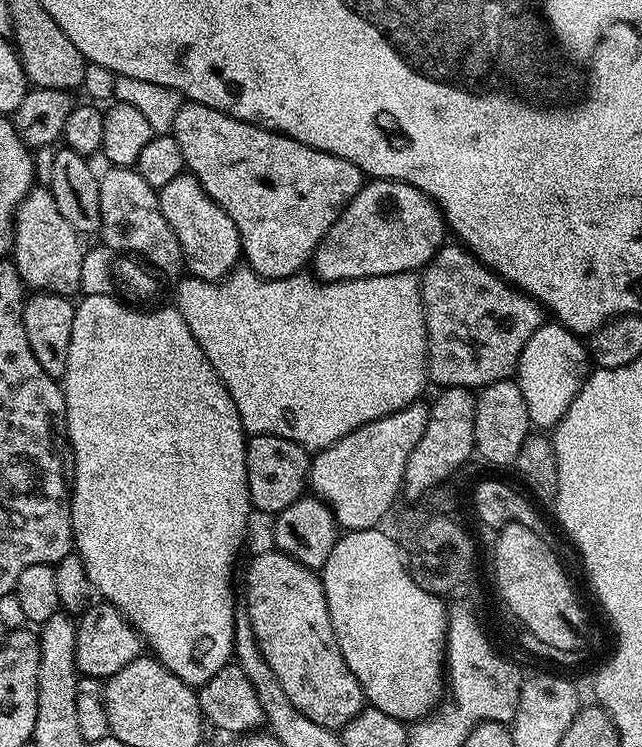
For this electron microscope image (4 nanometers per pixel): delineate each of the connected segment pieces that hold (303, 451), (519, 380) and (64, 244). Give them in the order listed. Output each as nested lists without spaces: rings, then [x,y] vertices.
[[[249,435],[244,446],[244,453],[246,454],[248,497],[251,498],[252,507],[257,513],[259,511],[269,512],[269,514],[281,512],[286,510],[286,506],[290,506],[305,495],[309,487],[309,449],[303,448],[290,438]]]
[[[545,322],[530,334],[530,342],[516,363],[514,379],[526,398],[528,423],[536,430],[555,429],[556,423],[570,410],[570,402],[587,380],[590,371],[590,352],[585,341],[570,329],[555,322]]]
[[[34,186],[16,207],[10,259],[29,289],[72,298],[80,292],[82,282],[82,258],[86,248],[80,245],[80,240],[70,222],[62,218],[58,202],[54,202],[54,194],[50,189]]]

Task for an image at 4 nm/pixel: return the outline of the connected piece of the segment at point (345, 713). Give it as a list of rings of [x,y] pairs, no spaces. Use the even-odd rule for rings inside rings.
[[[264,552],[254,557],[248,568],[246,611],[252,623],[254,638],[258,638],[258,646],[266,662],[270,662],[278,682],[282,682],[286,698],[290,698],[290,702],[294,702],[294,706],[298,706],[298,710],[310,718],[310,722],[318,722],[318,726],[333,730],[343,730],[364,709],[366,701],[362,686],[358,686],[358,678],[354,678],[350,666],[346,666],[342,658],[326,602],[323,579],[313,569],[302,566],[284,552]]]

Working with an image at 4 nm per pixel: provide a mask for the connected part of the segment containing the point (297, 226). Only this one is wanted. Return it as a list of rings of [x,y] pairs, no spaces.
[[[184,102],[170,134],[178,146],[182,146],[185,169],[196,176],[202,190],[206,190],[206,194],[210,194],[210,198],[214,198],[214,202],[218,202],[218,206],[222,206],[222,210],[234,218],[243,259],[247,267],[264,280],[281,280],[297,275],[303,269],[300,267],[311,261],[326,230],[334,226],[344,207],[351,202],[354,194],[358,194],[366,180],[360,168],[346,158],[326,154],[280,132],[271,132],[261,124],[242,122],[205,104]]]

